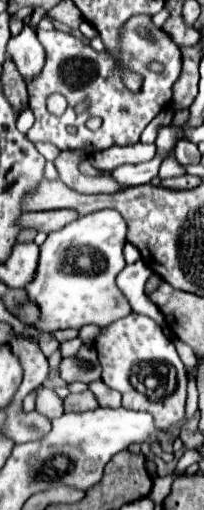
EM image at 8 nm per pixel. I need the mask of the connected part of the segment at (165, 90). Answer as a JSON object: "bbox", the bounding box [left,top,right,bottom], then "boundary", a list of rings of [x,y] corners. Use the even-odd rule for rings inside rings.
{"bbox":[26,27,182,155],"boundary":[[[36,27],[38,41],[42,43],[42,47],[46,51],[46,63],[34,79],[30,79],[30,81],[26,79],[28,109],[36,117],[32,129],[28,131],[28,139],[30,141],[38,139],[38,141],[44,141],[44,143],[52,143],[62,151],[82,149],[86,155],[94,155],[94,153],[110,149],[114,145],[138,143],[146,125],[170,101],[172,85],[178,81],[180,69],[182,69],[182,57],[180,57],[178,45],[170,37],[166,37],[166,33],[162,29],[150,29],[150,31],[152,31],[150,33],[152,39],[146,39],[146,37],[138,35],[138,39],[126,41],[126,51],[122,49],[122,63],[126,63],[130,69],[134,69],[138,73],[146,71],[144,89],[140,91],[140,95],[132,95],[122,85],[120,75],[116,71],[116,61],[114,61],[112,55],[108,55],[106,51],[96,53],[90,45],[72,37],[70,33],[62,33],[58,29],[42,31],[40,27]],[[148,63],[162,63],[162,67],[164,67],[162,73],[158,75],[158,73],[152,73],[150,69],[146,69]],[[52,93],[60,93],[68,101],[68,109],[62,117],[56,117],[46,109],[46,99]],[[78,101],[88,101],[88,109],[84,113],[74,111]],[[88,115],[102,119],[102,127],[98,131],[88,131],[86,129],[84,123],[86,123]],[[70,125],[78,129],[76,135],[68,133]]]}

